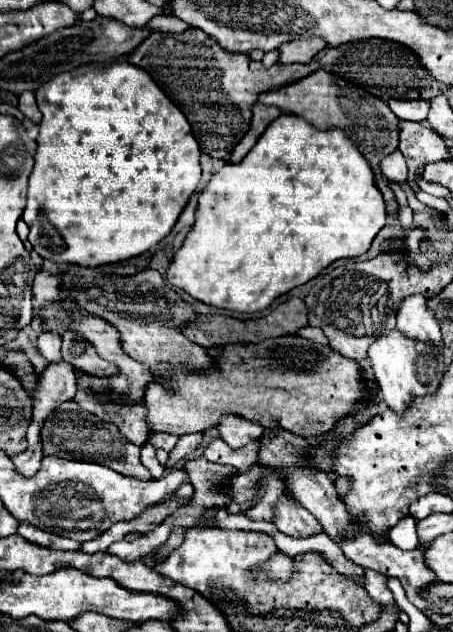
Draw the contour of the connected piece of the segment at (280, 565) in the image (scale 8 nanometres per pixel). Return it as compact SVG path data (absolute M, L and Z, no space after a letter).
M282 552L272 554L272 558L268 562L264 562L264 570L268 576L278 578L278 580L288 580L292 576L292 568L294 568L294 558L284 556Z

